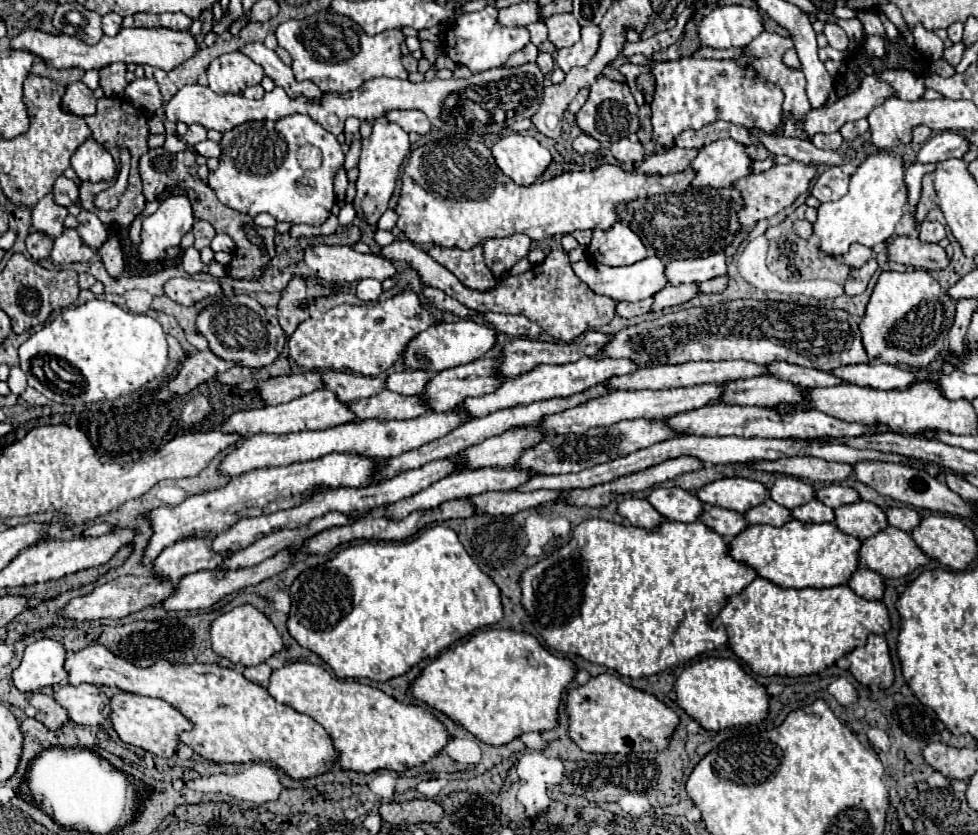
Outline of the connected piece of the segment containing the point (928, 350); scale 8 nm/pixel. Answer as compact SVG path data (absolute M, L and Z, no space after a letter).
M925 270L911 272L881 272L867 310L859 322L863 348L869 364L903 364L911 370L927 368L947 350L949 328L953 326L955 300L949 298L939 282Z

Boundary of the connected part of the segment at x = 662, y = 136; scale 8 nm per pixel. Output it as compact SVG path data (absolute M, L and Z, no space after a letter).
M631 56L629 62L649 66L657 80L655 98L651 104L653 138L663 148L675 148L675 140L683 130L699 130L717 120L743 126L745 130L763 130L765 134L777 132L783 124L783 92L769 80L761 80L749 66L741 66L735 60L705 60L685 56L679 60L655 62L647 56Z

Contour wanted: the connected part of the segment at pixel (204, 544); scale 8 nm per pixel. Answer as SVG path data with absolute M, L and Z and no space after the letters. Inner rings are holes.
M187 538L171 544L153 560L153 574L177 582L199 570L215 570L225 556L211 550L211 538Z

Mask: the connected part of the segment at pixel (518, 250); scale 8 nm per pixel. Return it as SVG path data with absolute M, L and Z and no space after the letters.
M513 234L507 238L491 238L481 246L487 268L493 272L493 276L501 276L527 256L531 250L531 238L525 234Z

